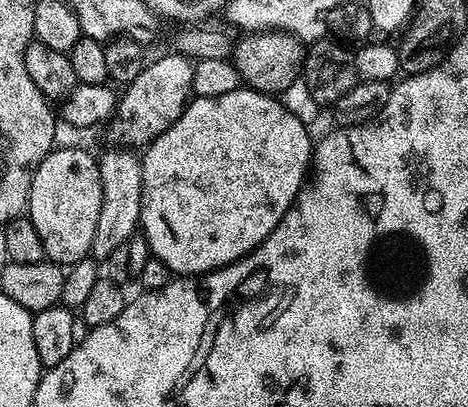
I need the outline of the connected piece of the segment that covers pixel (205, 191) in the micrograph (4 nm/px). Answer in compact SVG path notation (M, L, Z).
M248 86L239 87L231 94L219 94L219 98L198 96L190 99L181 117L167 130L160 132L154 140L149 141L144 149L145 156L140 157L143 170L143 202L139 228L146 242L149 243L150 253L158 256L169 268L170 273L200 276L213 271L214 268L234 264L236 260L243 259L249 252L254 252L265 241L267 234L271 234L271 230L279 226L283 214L287 214L287 210L293 207L293 201L296 200L302 184L310 175L315 140L314 137L309 137L309 132L307 125L299 122L299 118L295 118L291 110L284 108L280 99L263 92L255 92Z

